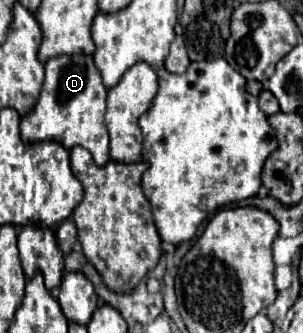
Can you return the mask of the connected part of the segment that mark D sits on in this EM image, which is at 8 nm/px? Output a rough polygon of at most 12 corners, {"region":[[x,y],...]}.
{"region":[[90,55],[46,65],[24,145],[80,145],[110,161],[106,89]]}

